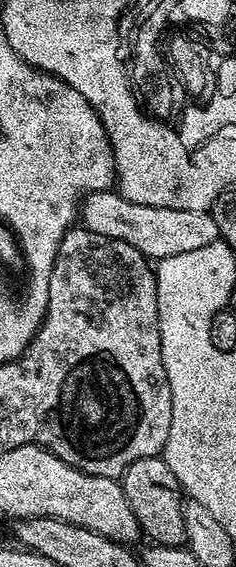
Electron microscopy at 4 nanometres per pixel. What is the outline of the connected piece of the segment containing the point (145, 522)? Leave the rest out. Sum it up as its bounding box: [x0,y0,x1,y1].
[121,457,186,547]

